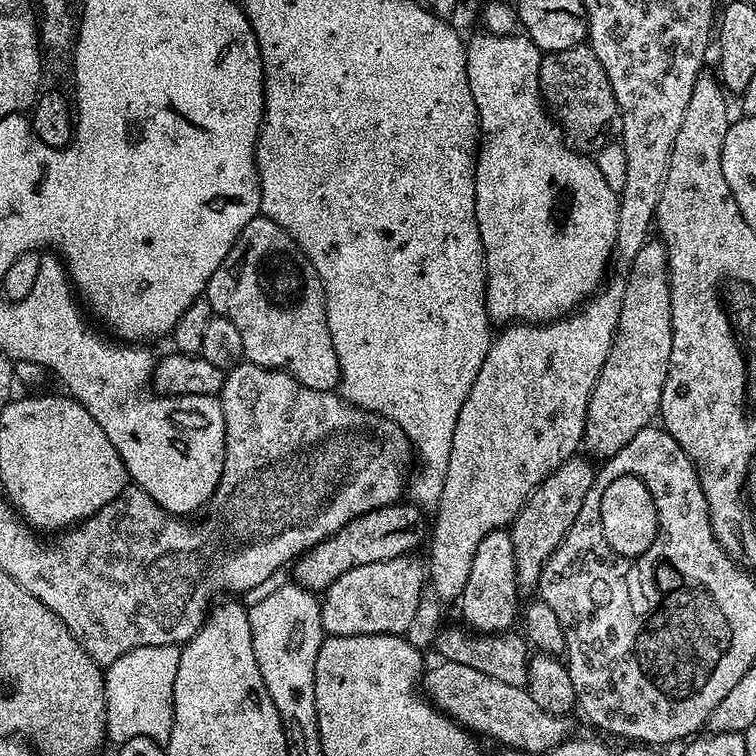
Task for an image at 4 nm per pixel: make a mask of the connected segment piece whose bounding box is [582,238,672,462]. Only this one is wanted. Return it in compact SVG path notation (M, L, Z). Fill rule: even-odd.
M649 239L642 250L634 254L627 268L624 301L612 349L598 374L586 410L582 448L589 457L600 462L618 454L634 434L657 419L672 349L668 251L663 240Z

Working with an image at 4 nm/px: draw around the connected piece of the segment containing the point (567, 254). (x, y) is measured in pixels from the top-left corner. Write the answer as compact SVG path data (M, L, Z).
M524 34L481 35L476 40L480 48L469 47L466 51L466 74L470 82L470 94L474 94L474 102L480 115L480 142L476 153L476 221L480 241L484 247L484 304L488 308L489 321L496 323L497 320L500 326L507 326L513 322L543 324L561 319L562 314L571 313L581 303L580 295L583 292L595 294L605 283L606 273L609 271L608 259L613 259L616 235L620 229L620 196L614 190L610 190L610 185L606 183L606 178L602 178L602 170L598 170L595 159L577 151L550 115L544 98L540 95L542 53L536 43Z

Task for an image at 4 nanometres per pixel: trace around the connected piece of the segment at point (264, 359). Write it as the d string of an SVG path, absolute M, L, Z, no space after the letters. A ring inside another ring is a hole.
M261 214L242 229L222 266L214 270L206 289L206 298L215 315L224 316L234 322L234 326L238 326L247 363L258 364L263 368L279 368L302 386L310 386L319 392L330 392L337 387L340 379L339 360L332 348L328 329L324 284L292 235L282 230L278 222Z

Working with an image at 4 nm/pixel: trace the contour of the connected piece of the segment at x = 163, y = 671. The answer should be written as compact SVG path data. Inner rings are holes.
M175 644L150 646L122 654L107 665L104 674L104 693L108 711L107 739L119 746L130 738L150 738L155 744L167 745L172 729L172 703L174 702L174 674L178 674L180 648Z

